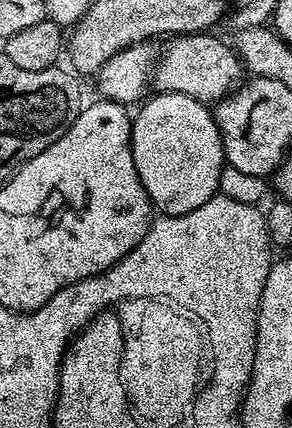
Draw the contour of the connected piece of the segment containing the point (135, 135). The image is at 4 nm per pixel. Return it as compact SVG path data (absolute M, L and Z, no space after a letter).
M156 93L140 107L132 117L132 154L153 210L165 217L186 215L217 196L226 162L213 110L181 93Z

